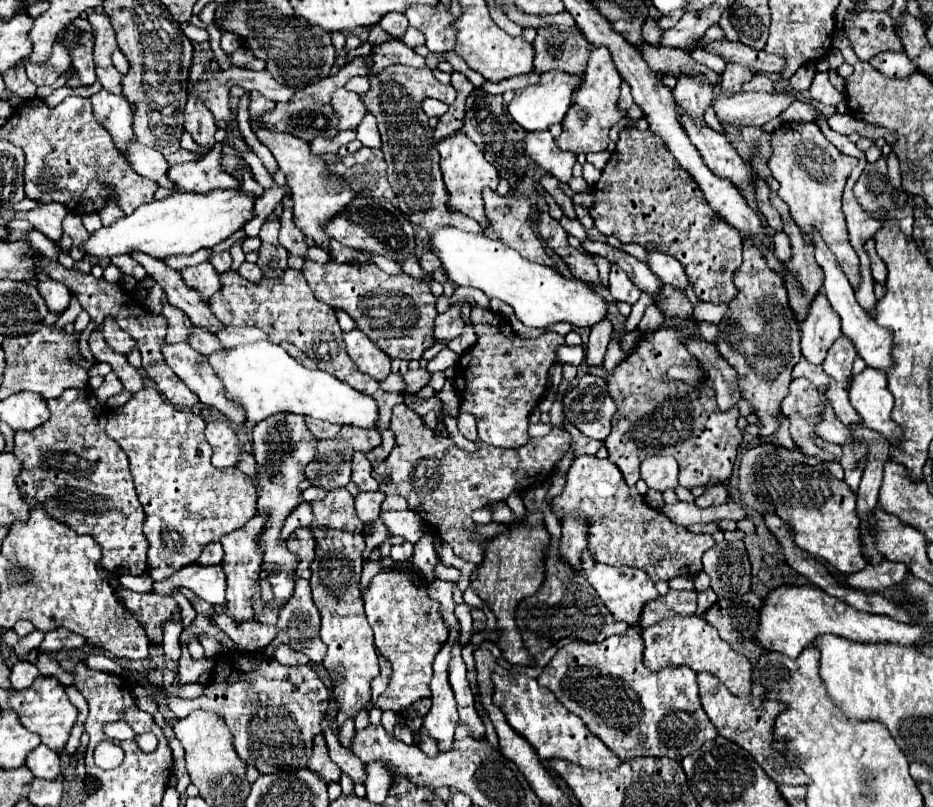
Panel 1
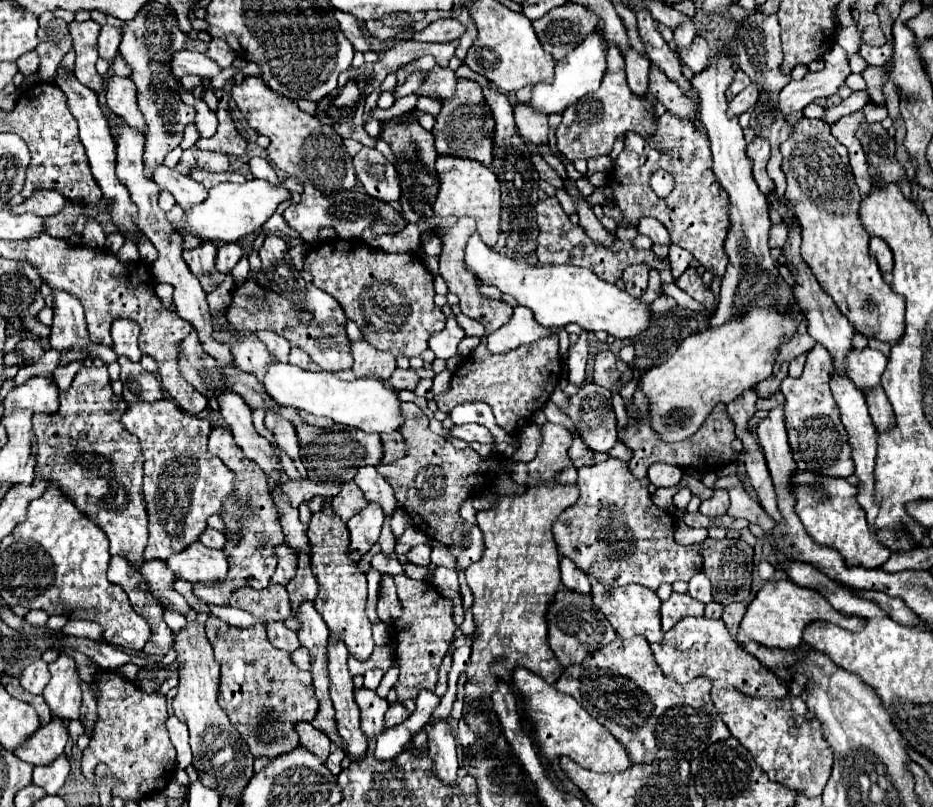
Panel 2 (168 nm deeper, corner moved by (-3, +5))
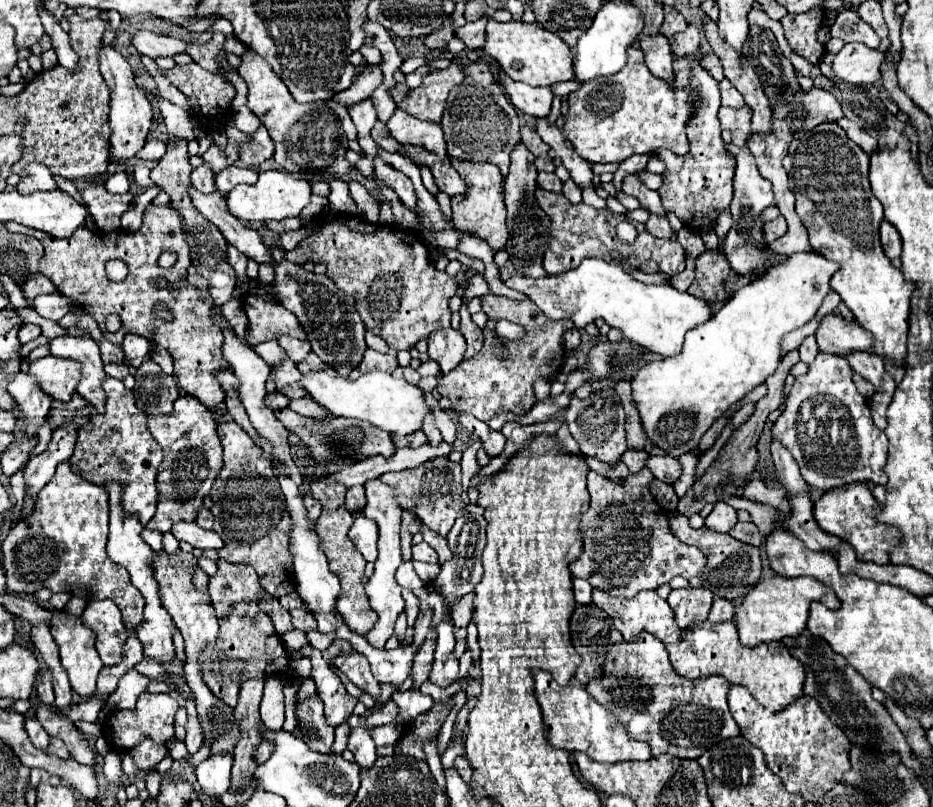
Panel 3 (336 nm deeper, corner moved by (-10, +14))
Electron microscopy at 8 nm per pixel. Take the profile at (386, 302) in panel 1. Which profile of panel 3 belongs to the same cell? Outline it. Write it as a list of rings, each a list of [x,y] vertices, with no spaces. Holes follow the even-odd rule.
[[[326,216],[322,220],[320,232],[312,234],[310,238],[302,240],[296,250],[286,252],[286,258],[296,264],[304,264],[312,260],[314,264],[324,262],[328,266],[328,276],[334,284],[352,296],[358,304],[358,314],[368,330],[380,336],[392,350],[412,350],[418,340],[428,338],[436,328],[450,326],[450,308],[448,300],[456,294],[456,280],[450,278],[446,272],[440,272],[430,262],[430,256],[424,240],[414,232],[394,232],[386,226],[372,226],[358,218],[350,216]]]

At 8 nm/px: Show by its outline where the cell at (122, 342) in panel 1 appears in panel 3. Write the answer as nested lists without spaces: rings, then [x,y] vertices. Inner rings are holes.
[[[126,334],[124,336],[124,342],[122,342],[122,350],[124,350],[124,356],[126,360],[138,368],[142,364],[142,360],[148,356],[150,352],[150,342],[138,334]]]

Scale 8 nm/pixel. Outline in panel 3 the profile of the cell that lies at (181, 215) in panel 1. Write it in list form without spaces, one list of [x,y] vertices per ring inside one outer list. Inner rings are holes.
[[[264,170],[258,174],[256,184],[236,184],[226,196],[228,212],[244,222],[266,222],[266,220],[282,220],[286,216],[298,216],[308,202],[310,202],[310,184],[304,178],[280,170]]]

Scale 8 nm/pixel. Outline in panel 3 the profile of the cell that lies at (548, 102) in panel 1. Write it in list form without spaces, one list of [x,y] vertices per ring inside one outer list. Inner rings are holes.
[[[606,2],[592,26],[582,34],[582,38],[578,40],[576,48],[574,48],[574,80],[578,82],[588,82],[600,76],[612,76],[616,72],[620,72],[622,66],[626,66],[626,48],[630,44],[634,44],[636,36],[640,34],[644,22],[642,22],[642,14],[634,4],[614,4],[614,2]]]

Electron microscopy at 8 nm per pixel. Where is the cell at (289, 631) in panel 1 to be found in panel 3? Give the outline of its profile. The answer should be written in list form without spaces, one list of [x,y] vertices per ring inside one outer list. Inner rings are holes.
[[[308,646],[302,650],[300,656],[308,656],[312,660],[312,678],[316,682],[318,696],[324,704],[324,714],[326,720],[332,728],[344,724],[348,716],[352,714],[354,706],[358,704],[358,698],[352,698],[336,672],[330,668],[328,660],[322,658],[322,652],[314,646]]]

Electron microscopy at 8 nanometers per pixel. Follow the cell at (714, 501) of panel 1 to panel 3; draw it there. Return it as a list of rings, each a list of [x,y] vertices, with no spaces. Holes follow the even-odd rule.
[[[718,500],[714,504],[714,510],[706,518],[706,526],[716,530],[716,532],[730,532],[736,522],[738,522],[736,520],[736,510],[730,504],[722,502],[722,500]]]

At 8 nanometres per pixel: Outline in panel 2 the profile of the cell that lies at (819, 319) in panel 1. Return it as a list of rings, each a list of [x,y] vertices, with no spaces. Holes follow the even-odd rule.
[[[815,345],[807,353],[807,363],[801,377],[785,377],[781,393],[785,395],[785,427],[797,469],[823,473],[827,477],[849,477],[855,473],[851,461],[851,445],[847,445],[847,431],[843,429],[839,407],[831,393],[831,355],[823,345]]]

